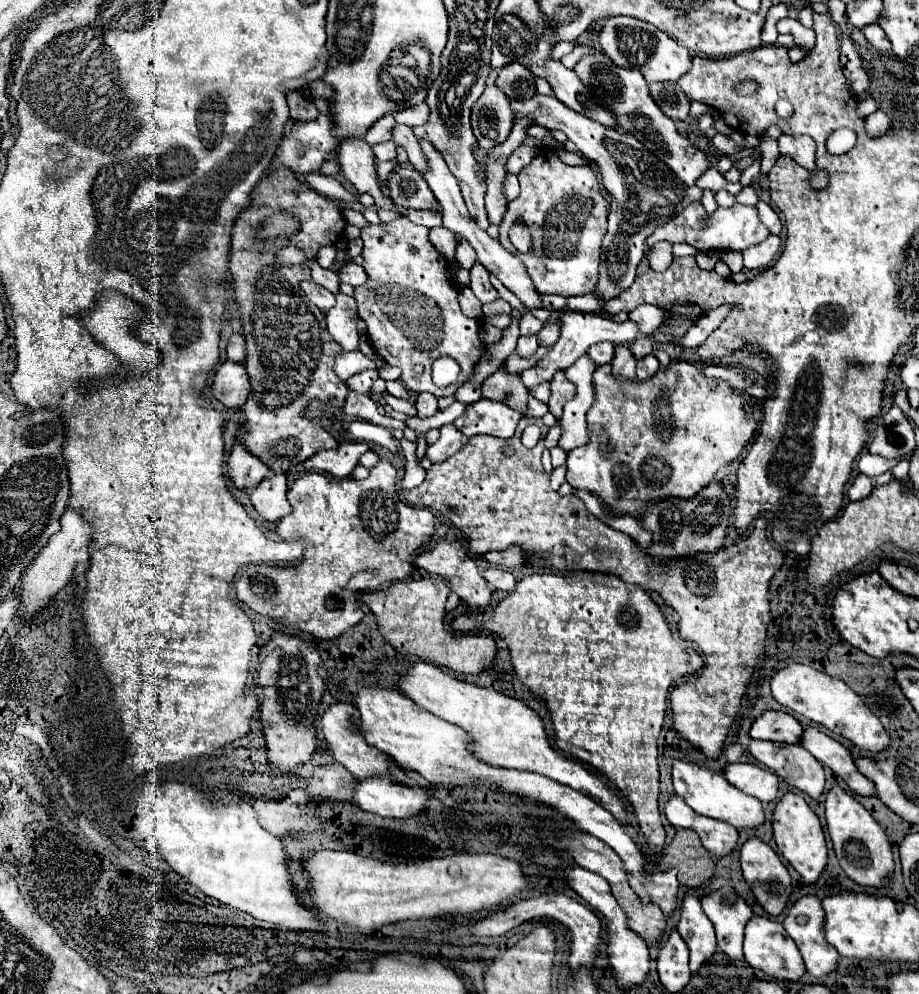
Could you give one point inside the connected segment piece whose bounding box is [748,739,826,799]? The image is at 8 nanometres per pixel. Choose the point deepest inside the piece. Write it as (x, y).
(793, 763)

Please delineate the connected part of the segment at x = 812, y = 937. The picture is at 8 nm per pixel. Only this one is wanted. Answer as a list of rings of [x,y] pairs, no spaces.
[[[814,895],[798,899],[784,919],[786,933],[794,939],[798,951],[802,953],[806,971],[812,973],[814,977],[822,977],[834,971],[840,959],[838,951],[830,947],[830,943],[826,943],[822,923],[824,923],[822,905],[820,899]]]

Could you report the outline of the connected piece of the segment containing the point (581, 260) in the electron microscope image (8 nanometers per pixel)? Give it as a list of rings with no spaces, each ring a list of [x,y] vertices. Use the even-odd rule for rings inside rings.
[[[540,149],[532,163],[518,173],[518,181],[520,195],[508,203],[500,227],[502,247],[520,257],[530,279],[536,283],[538,293],[554,293],[562,297],[592,293],[598,281],[600,245],[606,235],[606,217],[610,209],[608,195],[602,191],[594,167],[572,167],[566,165],[556,151]],[[518,219],[524,219],[524,225],[532,235],[532,247],[526,255],[518,255],[508,237],[508,231]]]

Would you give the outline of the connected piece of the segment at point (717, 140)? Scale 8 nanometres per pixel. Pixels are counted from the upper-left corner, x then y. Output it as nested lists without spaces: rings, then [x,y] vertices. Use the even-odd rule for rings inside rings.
[[[716,135],[716,137],[712,139],[712,143],[714,143],[714,147],[716,147],[718,151],[722,151],[724,155],[732,155],[734,151],[738,151],[738,145],[736,145],[730,137],[726,137],[726,135]]]

